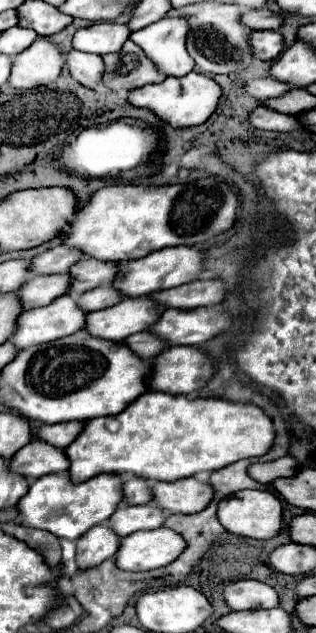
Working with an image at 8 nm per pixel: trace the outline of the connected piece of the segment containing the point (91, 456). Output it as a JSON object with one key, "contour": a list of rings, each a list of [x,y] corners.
{"contour":[[[148,390],[122,414],[92,418],[66,448],[74,484],[96,474],[130,472],[144,480],[174,482],[200,470],[218,470],[242,458],[264,456],[274,442],[272,420],[256,404],[218,398],[186,398]]]}

